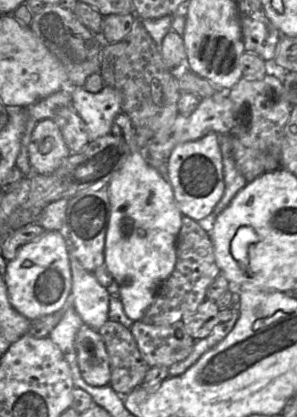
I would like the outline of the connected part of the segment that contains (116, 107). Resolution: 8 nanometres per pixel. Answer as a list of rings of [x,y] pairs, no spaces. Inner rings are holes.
[[[104,86],[98,93],[72,87],[72,106],[84,120],[90,141],[110,134],[115,117],[122,112],[122,94]]]

